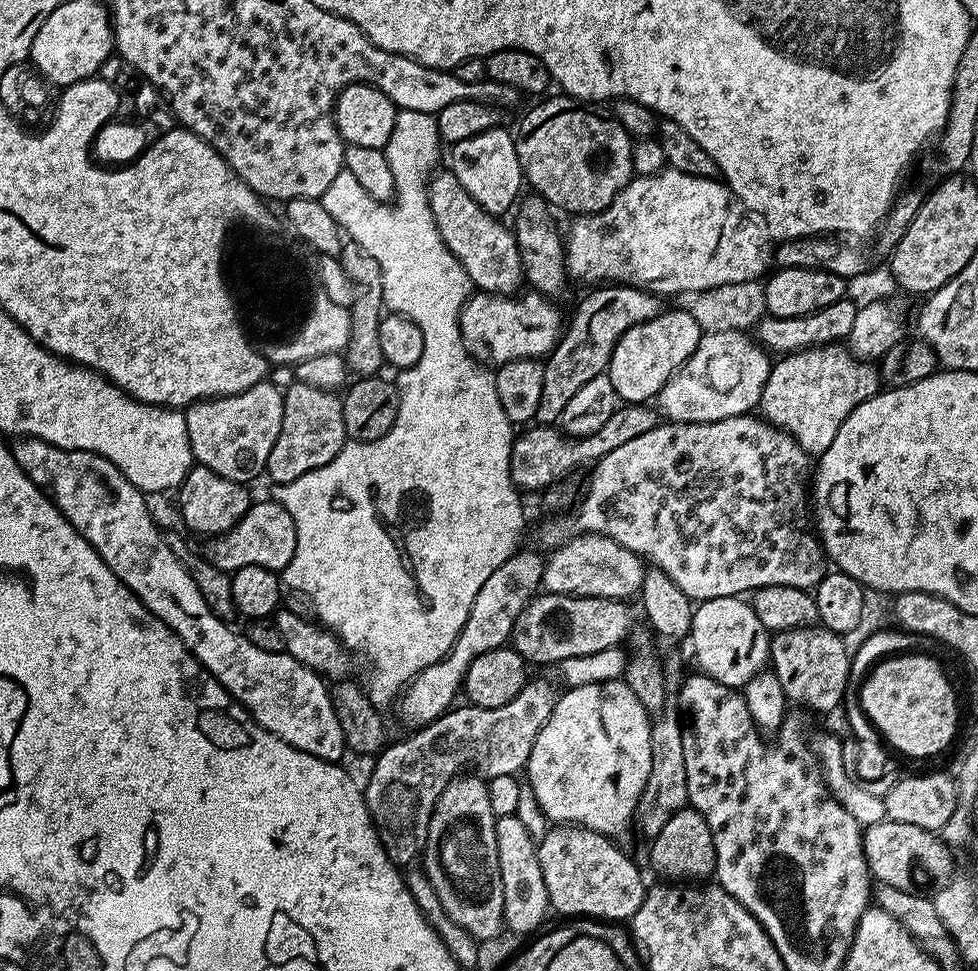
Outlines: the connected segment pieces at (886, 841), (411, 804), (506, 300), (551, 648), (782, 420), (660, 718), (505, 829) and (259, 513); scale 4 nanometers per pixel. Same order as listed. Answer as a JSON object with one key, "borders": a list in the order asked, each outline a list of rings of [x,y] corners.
{"borders":[[[[884,819],[876,825],[865,827],[862,835],[864,837],[864,857],[873,881],[907,892],[910,888],[908,875],[911,874],[915,864],[932,876],[945,875],[944,877],[947,877],[953,871],[953,853],[948,845],[936,832],[928,832],[922,826],[910,826],[910,822],[894,822]]],[[[535,680],[525,684],[513,700],[506,702],[506,706],[498,706],[497,708],[453,707],[434,722],[409,733],[408,738],[396,742],[392,746],[391,744],[387,745],[377,755],[368,784],[365,783],[364,786],[365,800],[372,824],[379,834],[385,850],[387,850],[388,857],[397,866],[411,865],[423,855],[425,843],[428,841],[432,811],[442,790],[451,780],[455,780],[457,776],[468,769],[475,770],[484,778],[496,775],[516,776],[525,771],[530,758],[530,750],[534,750],[534,742],[538,738],[542,726],[550,718],[558,699],[558,691],[556,692],[555,686],[550,681]]],[[[477,291],[468,297],[460,311],[460,333],[464,335],[468,351],[477,360],[499,366],[511,360],[544,358],[556,347],[561,328],[560,316],[551,304],[553,301],[537,291],[526,292],[525,296],[520,296]]],[[[557,592],[538,594],[518,614],[518,622],[512,631],[511,647],[529,665],[552,664],[559,665],[560,661],[568,658],[578,658],[579,655],[595,654],[608,647],[617,647],[627,641],[633,627],[632,612],[623,600],[610,598],[590,598],[589,596],[563,596]]],[[[803,348],[801,352],[781,355],[777,359],[780,361],[777,364],[775,361],[769,367],[767,376],[763,377],[758,405],[759,415],[763,419],[775,428],[783,428],[812,458],[819,458],[827,450],[830,442],[834,442],[834,434],[838,434],[842,422],[846,422],[849,414],[874,392],[874,387],[872,388],[873,365],[867,360],[857,360],[849,354],[843,354],[836,360],[837,370],[845,376],[844,384],[819,384],[816,381],[816,354],[818,354],[816,348]]],[[[665,707],[652,720],[650,734],[650,778],[642,790],[642,798],[636,807],[635,827],[640,827],[648,838],[653,838],[674,814],[689,807],[688,787],[686,786],[686,750],[682,746],[682,716],[675,707]]],[[[516,815],[497,816],[498,870],[502,870],[502,898],[504,899],[504,927],[512,932],[535,933],[544,915],[549,915],[550,905],[546,894],[546,881],[542,878],[542,866],[536,853],[537,841],[522,826]]],[[[268,498],[255,501],[231,531],[215,537],[209,544],[207,559],[224,571],[233,572],[242,566],[258,565],[282,572],[294,556],[297,530],[290,512],[275,499]]]]}

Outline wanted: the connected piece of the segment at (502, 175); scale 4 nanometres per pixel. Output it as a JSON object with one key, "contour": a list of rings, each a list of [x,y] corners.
{"contour":[[[493,130],[491,132],[483,132],[482,134],[474,134],[474,138],[466,138],[462,142],[451,145],[452,164],[450,171],[458,178],[458,182],[462,182],[462,186],[466,186],[466,194],[470,194],[470,198],[474,198],[474,202],[478,202],[478,206],[482,206],[482,210],[486,210],[491,216],[500,218],[505,214],[511,213],[514,205],[521,199],[520,184],[525,183],[524,168],[520,165],[518,158],[518,150],[516,149],[515,135],[510,131],[500,132],[501,130]]]}

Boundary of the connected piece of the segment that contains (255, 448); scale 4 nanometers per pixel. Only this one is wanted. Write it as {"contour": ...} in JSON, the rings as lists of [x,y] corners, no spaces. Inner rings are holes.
{"contour":[[[271,382],[255,384],[250,390],[242,390],[229,396],[214,396],[210,400],[198,400],[189,404],[184,417],[190,434],[190,450],[196,464],[222,474],[234,482],[247,485],[255,476],[263,477],[268,467],[270,450],[278,442],[282,430],[284,393]]]}

